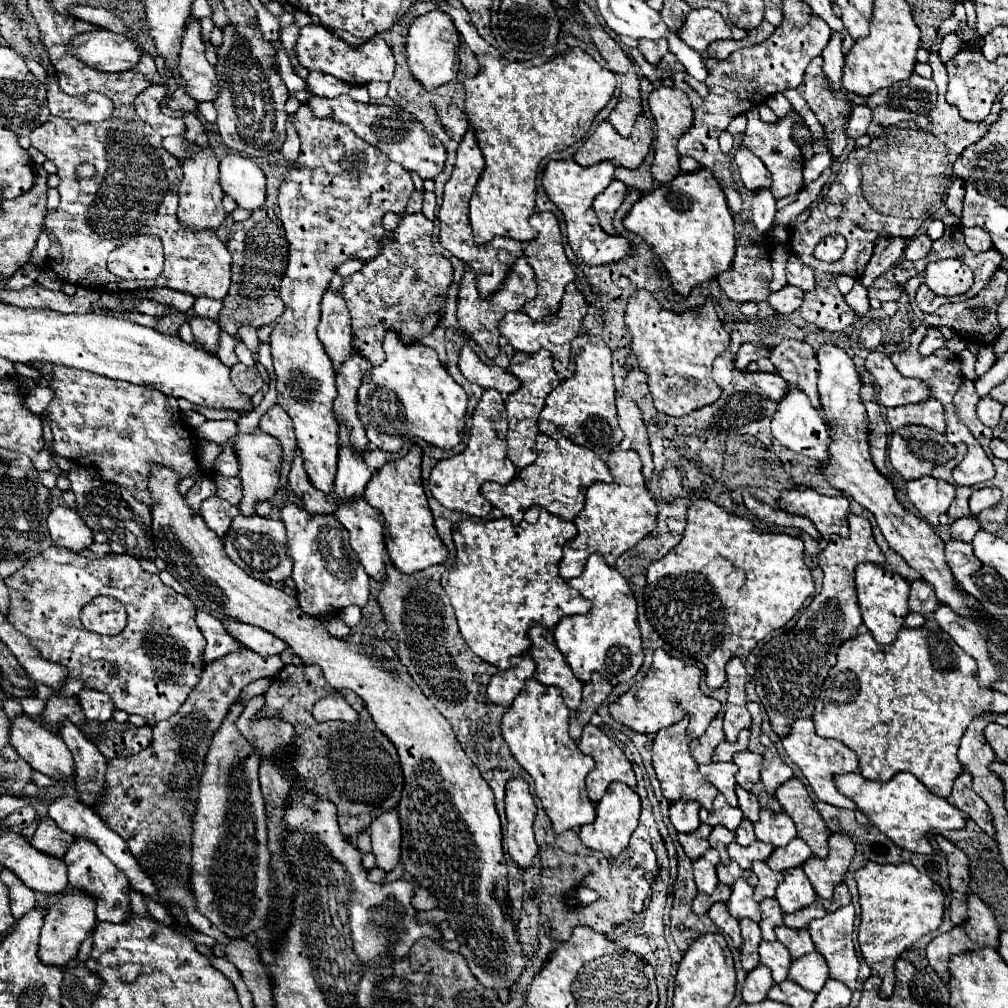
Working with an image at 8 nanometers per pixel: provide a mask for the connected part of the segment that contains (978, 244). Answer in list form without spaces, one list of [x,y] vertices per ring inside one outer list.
[[[962,227],[962,233],[966,237],[966,245],[974,253],[982,253],[982,251],[988,251],[988,249],[994,247],[990,243],[990,235],[986,231],[982,231],[980,227]]]

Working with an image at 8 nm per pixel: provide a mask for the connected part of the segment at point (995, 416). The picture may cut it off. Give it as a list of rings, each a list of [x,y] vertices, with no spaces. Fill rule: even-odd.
[[[992,397],[980,399],[978,409],[976,409],[978,419],[980,419],[986,427],[992,427],[992,429],[1000,423],[1000,411],[1002,411],[1002,405],[1000,405],[998,401],[994,401]]]

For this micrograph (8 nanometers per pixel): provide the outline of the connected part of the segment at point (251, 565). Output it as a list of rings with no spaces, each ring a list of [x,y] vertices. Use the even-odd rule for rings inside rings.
[[[236,515],[232,519],[228,535],[224,535],[224,551],[226,555],[250,577],[266,581],[266,583],[280,583],[292,573],[292,559],[286,551],[286,529],[280,519],[260,517],[260,515]]]

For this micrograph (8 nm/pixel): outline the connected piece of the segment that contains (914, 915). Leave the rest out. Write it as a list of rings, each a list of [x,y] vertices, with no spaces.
[[[868,863],[862,869],[854,873],[860,893],[860,907],[862,907],[862,921],[858,931],[858,943],[860,951],[870,965],[870,969],[882,977],[882,993],[888,997],[894,987],[894,961],[900,957],[902,951],[912,947],[914,941],[918,941],[924,933],[938,929],[942,923],[944,913],[944,893],[942,887],[936,885],[928,875],[920,873],[914,865],[902,863],[902,865],[880,865],[880,863]]]

